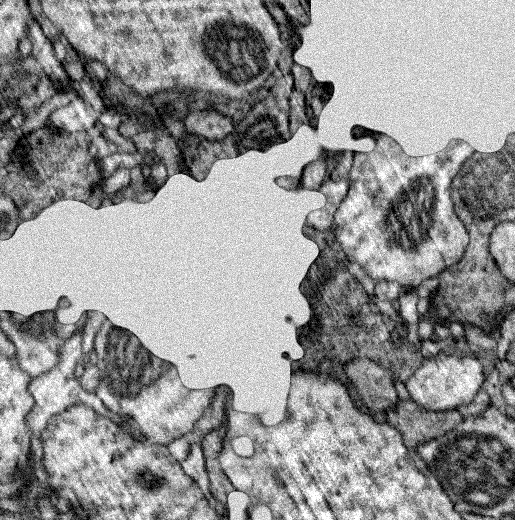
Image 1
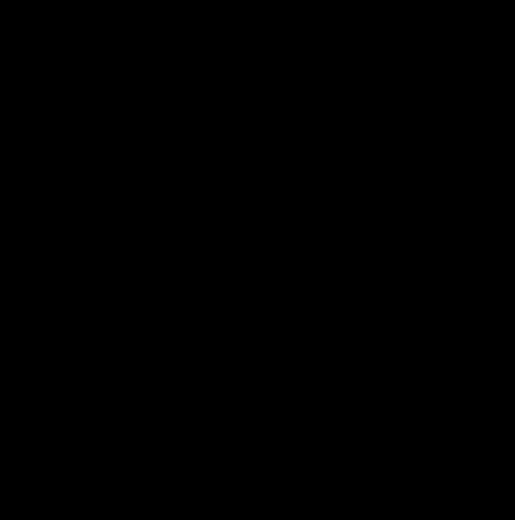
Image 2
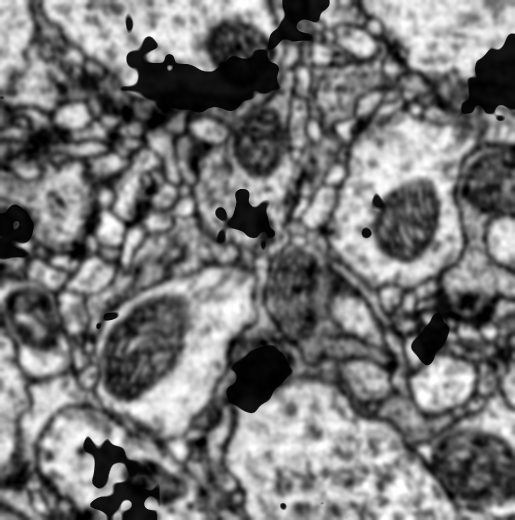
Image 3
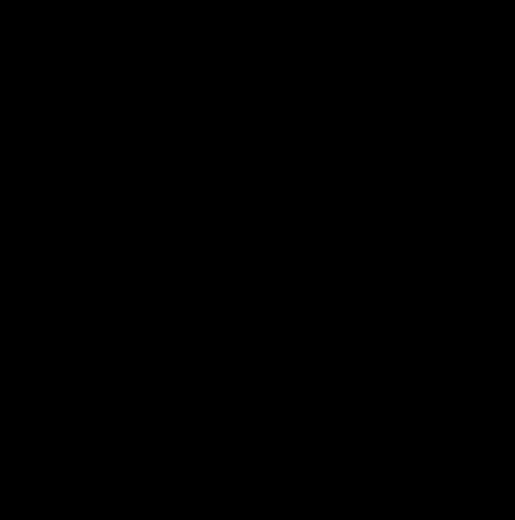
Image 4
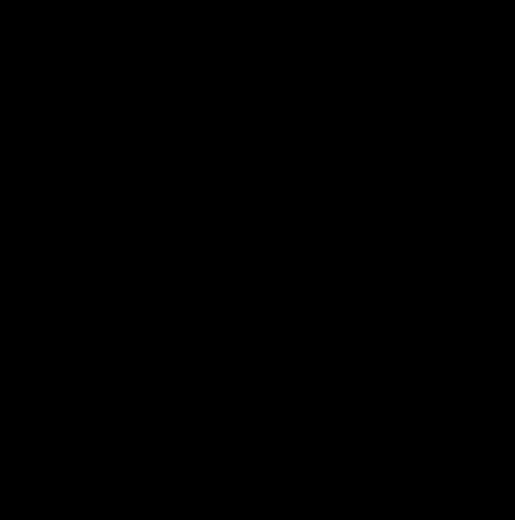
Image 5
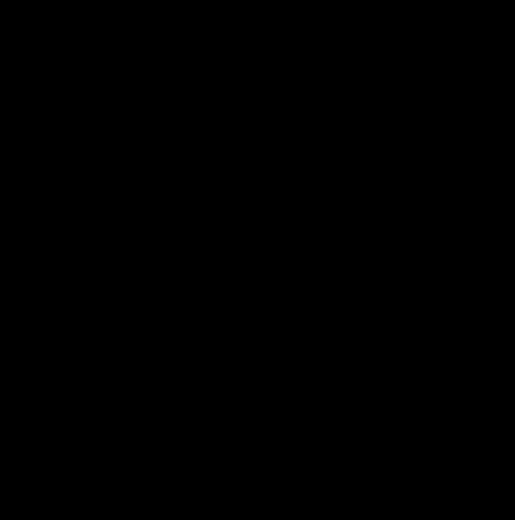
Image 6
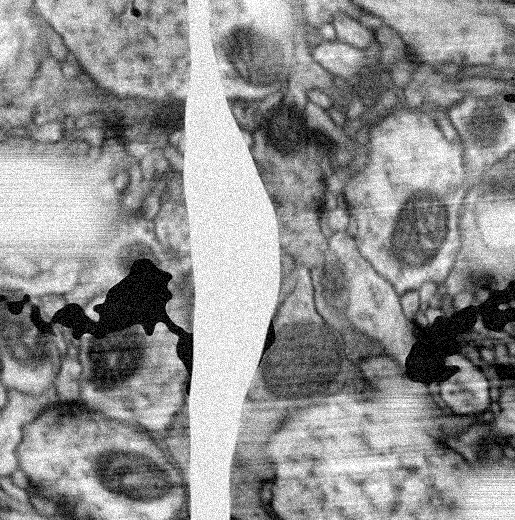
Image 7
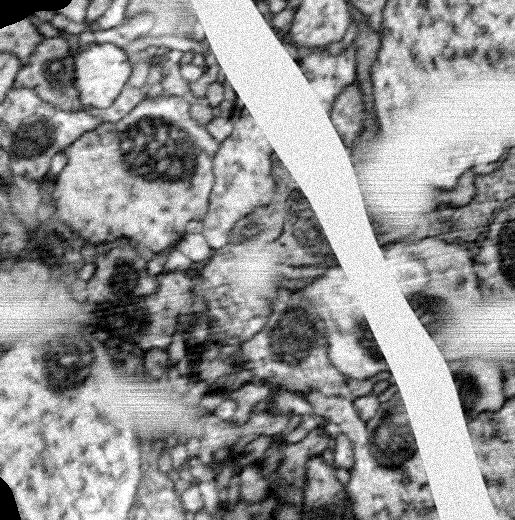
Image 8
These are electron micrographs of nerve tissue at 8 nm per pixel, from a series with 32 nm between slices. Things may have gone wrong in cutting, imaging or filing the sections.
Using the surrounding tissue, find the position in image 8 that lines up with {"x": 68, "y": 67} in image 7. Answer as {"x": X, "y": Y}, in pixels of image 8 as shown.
{"x": 137, "y": 517}

